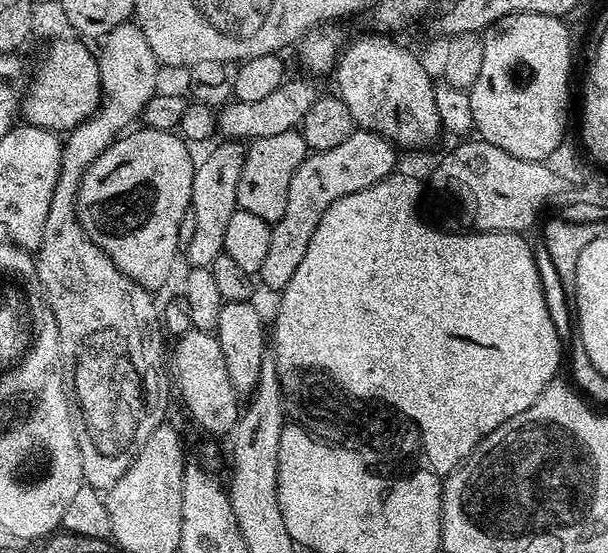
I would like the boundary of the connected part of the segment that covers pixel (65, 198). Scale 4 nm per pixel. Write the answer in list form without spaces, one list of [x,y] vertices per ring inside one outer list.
[[[134,22],[113,26],[109,34],[102,36],[100,44],[103,45],[97,48],[97,59],[103,99],[99,111],[91,119],[81,122],[72,132],[66,133],[61,174],[57,178],[49,214],[45,218],[43,240],[37,249],[35,266],[42,295],[47,295],[47,304],[51,307],[50,319],[57,322],[57,334],[61,342],[59,353],[63,359],[63,371],[69,381],[69,392],[73,397],[71,419],[75,421],[77,446],[81,450],[83,478],[90,487],[106,490],[113,487],[117,478],[121,478],[121,474],[125,474],[127,467],[135,461],[145,442],[149,442],[149,434],[153,434],[153,430],[157,430],[157,426],[168,419],[169,372],[165,367],[165,352],[163,356],[165,329],[161,323],[157,300],[155,304],[151,297],[154,295],[121,274],[113,261],[92,240],[88,240],[75,216],[75,199],[85,170],[142,117],[144,106],[157,94],[158,88],[155,87],[159,84],[161,71],[159,60],[153,54],[153,46],[149,46],[145,34],[141,34],[139,25]]]

